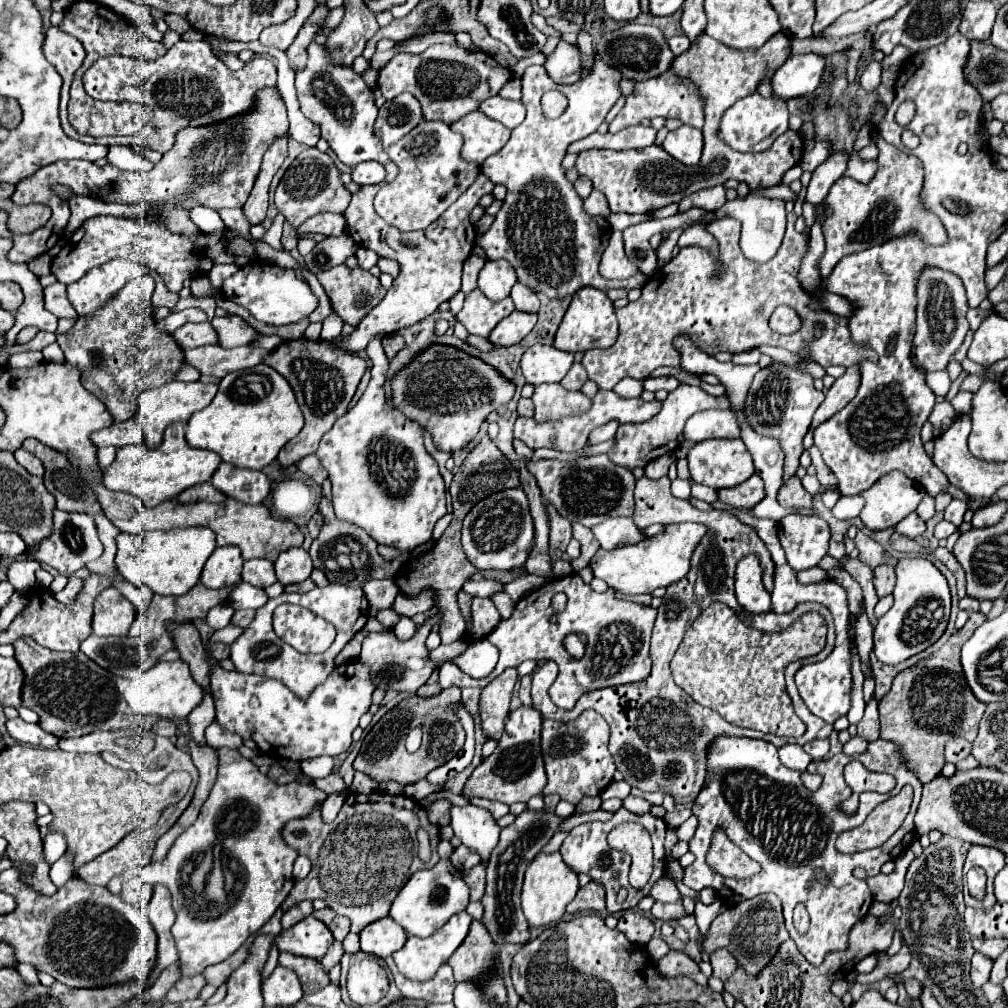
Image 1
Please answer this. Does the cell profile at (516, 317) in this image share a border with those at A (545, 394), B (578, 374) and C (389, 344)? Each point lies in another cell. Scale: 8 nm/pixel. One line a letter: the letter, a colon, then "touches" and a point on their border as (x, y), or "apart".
A: apart
B: apart
C: apart

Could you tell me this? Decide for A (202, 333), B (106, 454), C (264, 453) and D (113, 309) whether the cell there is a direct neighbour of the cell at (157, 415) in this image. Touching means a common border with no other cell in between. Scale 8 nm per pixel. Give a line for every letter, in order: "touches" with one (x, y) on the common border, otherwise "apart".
A: apart
B: apart
C: touches (206, 406)
D: touches (156, 387)

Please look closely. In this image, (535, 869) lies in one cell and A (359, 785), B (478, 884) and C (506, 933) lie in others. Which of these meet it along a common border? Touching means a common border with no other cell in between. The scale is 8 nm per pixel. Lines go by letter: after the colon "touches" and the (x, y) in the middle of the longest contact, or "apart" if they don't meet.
A: apart
B: apart
C: touches (521, 890)

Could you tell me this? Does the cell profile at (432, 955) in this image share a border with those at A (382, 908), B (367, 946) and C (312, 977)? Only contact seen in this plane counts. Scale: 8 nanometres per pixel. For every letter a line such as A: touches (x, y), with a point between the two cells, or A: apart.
A: apart
B: touches (401, 947)
C: apart

